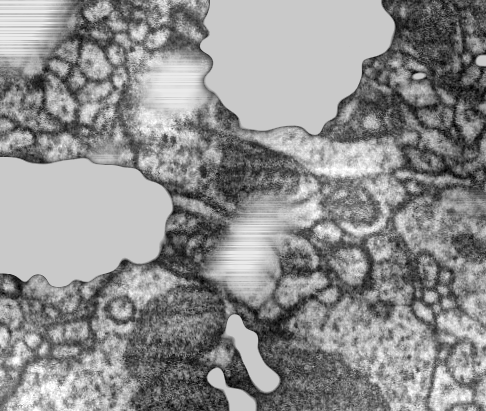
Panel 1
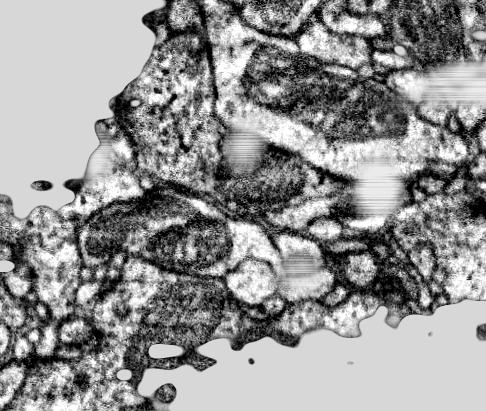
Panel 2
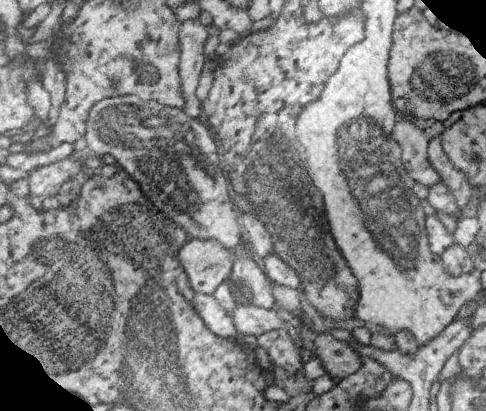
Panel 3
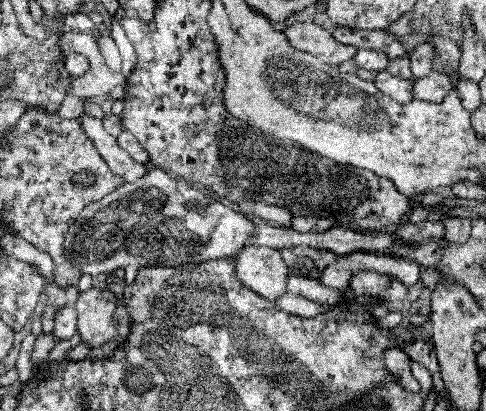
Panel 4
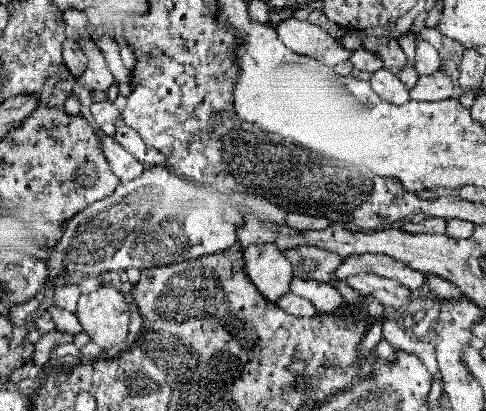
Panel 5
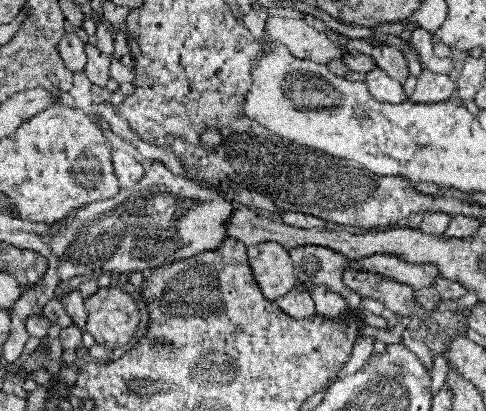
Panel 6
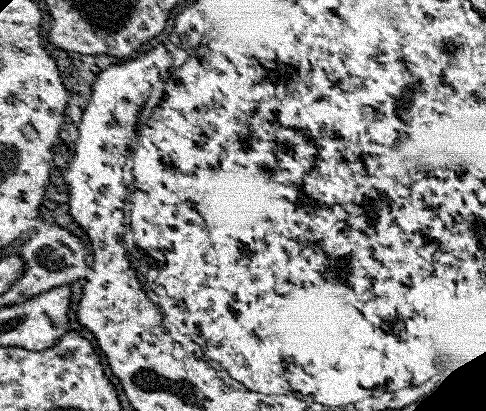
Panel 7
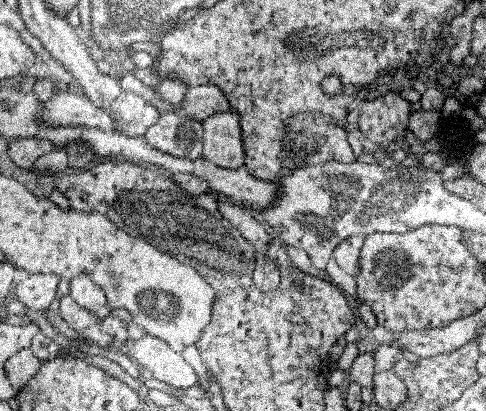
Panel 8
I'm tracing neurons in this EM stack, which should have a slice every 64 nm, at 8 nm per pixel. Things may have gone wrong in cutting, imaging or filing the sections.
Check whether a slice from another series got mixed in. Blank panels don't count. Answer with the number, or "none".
7

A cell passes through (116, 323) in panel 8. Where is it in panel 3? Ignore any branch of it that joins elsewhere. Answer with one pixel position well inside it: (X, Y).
(439, 197)

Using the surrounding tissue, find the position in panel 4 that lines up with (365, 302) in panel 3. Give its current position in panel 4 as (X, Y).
(397, 185)

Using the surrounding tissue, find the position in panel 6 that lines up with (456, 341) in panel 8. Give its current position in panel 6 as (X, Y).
(11, 107)

